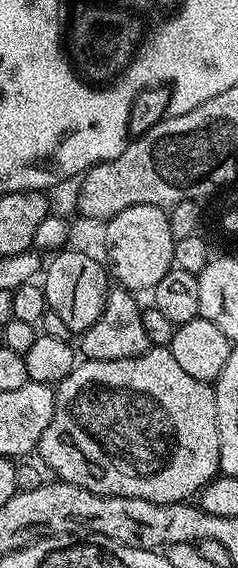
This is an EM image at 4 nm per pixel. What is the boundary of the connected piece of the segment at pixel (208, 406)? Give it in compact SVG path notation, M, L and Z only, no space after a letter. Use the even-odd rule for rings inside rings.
M152 346L138 358L114 362L84 360L54 391L54 414L38 445L39 459L53 477L103 496L182 504L191 501L220 472L215 387L209 381L190 378L178 366L171 347Z

